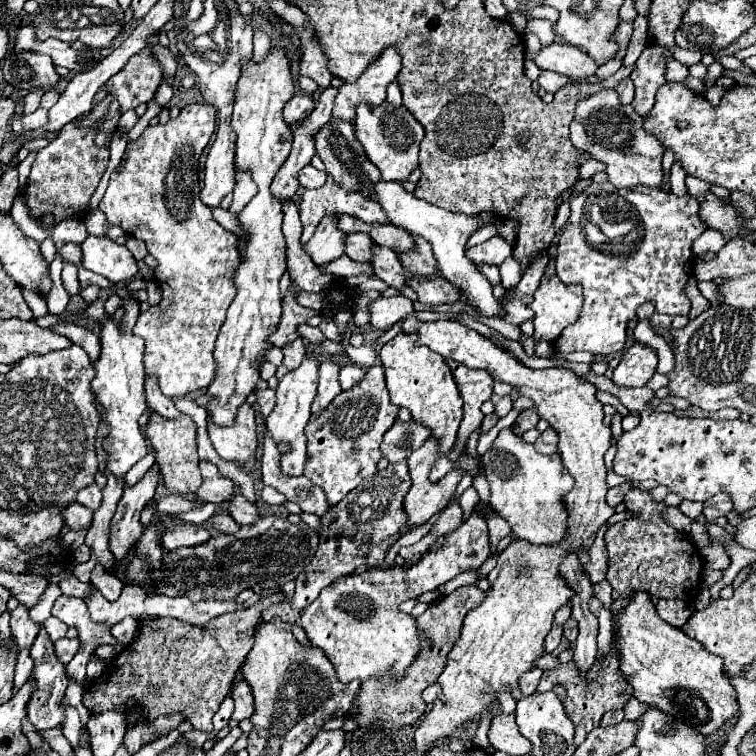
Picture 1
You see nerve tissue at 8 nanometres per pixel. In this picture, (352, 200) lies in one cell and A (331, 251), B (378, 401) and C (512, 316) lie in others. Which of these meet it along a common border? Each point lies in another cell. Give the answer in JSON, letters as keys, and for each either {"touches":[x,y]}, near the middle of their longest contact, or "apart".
{"A":{"touches":[317,226]},"B":"apart","C":"apart"}

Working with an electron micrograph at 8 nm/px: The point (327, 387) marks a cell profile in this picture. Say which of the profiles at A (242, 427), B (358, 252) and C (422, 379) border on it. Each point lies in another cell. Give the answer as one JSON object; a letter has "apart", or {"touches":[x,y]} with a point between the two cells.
{"A":"apart","B":"apart","C":"apart"}

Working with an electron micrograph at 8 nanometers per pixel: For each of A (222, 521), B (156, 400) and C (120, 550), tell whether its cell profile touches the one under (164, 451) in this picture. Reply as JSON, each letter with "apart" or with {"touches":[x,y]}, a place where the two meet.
{"A":"apart","B":{"touches":[164,416]},"C":{"touches":[159,470]}}

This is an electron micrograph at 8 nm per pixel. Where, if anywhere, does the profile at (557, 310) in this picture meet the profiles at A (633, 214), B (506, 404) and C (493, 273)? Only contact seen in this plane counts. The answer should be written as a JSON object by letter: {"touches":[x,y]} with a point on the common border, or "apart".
{"A":{"touches":[581,305]},"B":"apart","C":"apart"}

